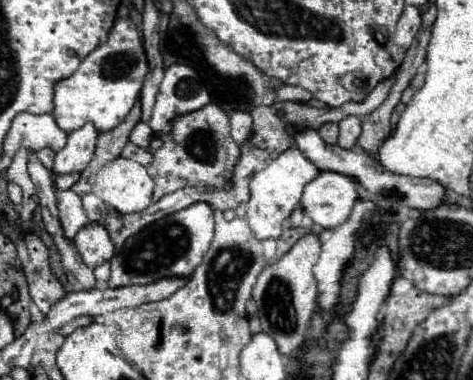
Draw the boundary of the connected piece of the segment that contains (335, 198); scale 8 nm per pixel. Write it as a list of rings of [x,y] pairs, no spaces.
[[[322,171],[304,189],[302,207],[312,221],[324,229],[342,225],[352,213],[354,201],[360,199],[358,183],[334,171]]]

